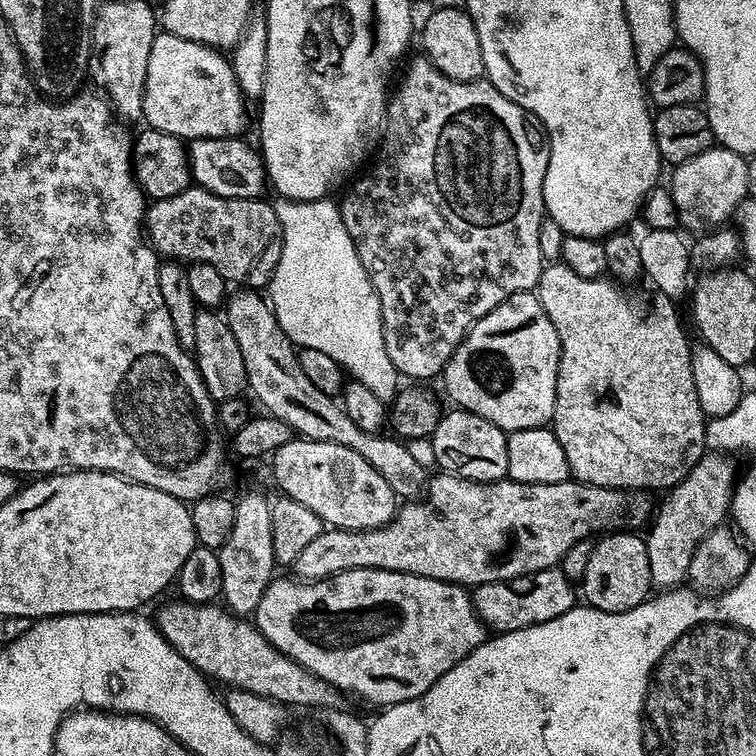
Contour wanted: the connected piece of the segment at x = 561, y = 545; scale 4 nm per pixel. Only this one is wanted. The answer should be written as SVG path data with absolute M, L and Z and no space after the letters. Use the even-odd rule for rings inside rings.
M445 471L439 475L427 481L423 498L405 503L408 504L405 508L404 505L397 507L393 520L380 528L325 527L318 538L314 538L314 542L307 544L302 554L298 554L290 566L291 571L296 571L293 573L304 582L325 580L346 570L381 568L461 586L489 584L557 567L574 542L582 542L609 530L640 530L654 516L654 503L648 497L651 495L644 490L599 488L571 478L553 484L523 484L507 478L495 480L493 484L483 484L477 480L452 476Z

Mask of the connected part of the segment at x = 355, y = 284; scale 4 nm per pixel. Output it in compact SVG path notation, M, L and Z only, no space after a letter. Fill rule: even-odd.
M277 199L274 207L284 241L278 266L266 285L278 326L297 349L318 350L344 369L351 379L374 390L385 402L395 399L398 373L386 354L384 323L378 294L354 250L335 199Z

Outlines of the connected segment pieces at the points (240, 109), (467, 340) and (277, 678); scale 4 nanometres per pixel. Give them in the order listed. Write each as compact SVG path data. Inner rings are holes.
M165 31L157 34L154 46L150 46L150 62L146 66L142 120L147 127L174 134L185 142L202 138L240 136L244 128L244 106L246 99L240 92L232 61L223 51L211 48L209 44L199 44L193 40L172 36Z
M535 291L519 292L494 306L490 314L482 317L464 335L464 340L448 359L448 365L442 373L442 381L444 380L444 388L455 407L478 414L507 433L527 428L543 428L554 414L559 361L558 330L554 330L550 318L546 318L546 310L542 310Z
M219 603L164 604L154 616L160 632L196 669L209 681L221 680L232 690L253 692L268 700L276 700L285 706L313 710L318 707L335 708L341 703L341 693L327 684L286 654L282 654L262 633L251 619L233 616Z

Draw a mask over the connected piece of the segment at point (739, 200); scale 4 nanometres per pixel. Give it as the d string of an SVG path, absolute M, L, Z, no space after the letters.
M713 146L686 162L675 165L670 181L674 204L683 227L693 228L696 234L716 230L719 224L733 219L734 213L748 196L746 190L747 159L734 150Z

